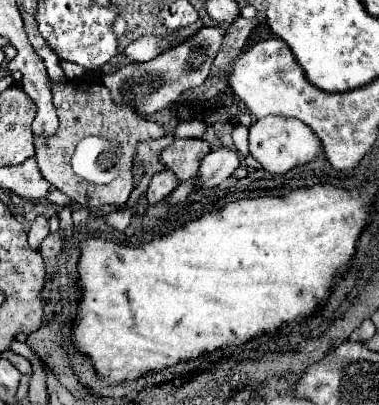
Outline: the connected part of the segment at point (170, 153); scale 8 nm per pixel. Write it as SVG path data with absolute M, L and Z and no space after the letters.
M177 139L165 147L159 155L159 161L175 173L179 183L185 183L195 177L201 159L211 151L205 139Z

